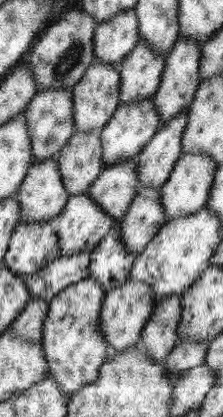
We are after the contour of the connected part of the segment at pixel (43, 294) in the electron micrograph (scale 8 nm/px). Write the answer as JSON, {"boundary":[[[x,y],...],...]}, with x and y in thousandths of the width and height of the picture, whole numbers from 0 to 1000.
{"boundary":[[[417,600],[368,602],[336,612],[265,614],[211,631],[161,657],[103,662],[139,715],[233,719],[256,703],[287,698],[309,683],[390,667]]]}

